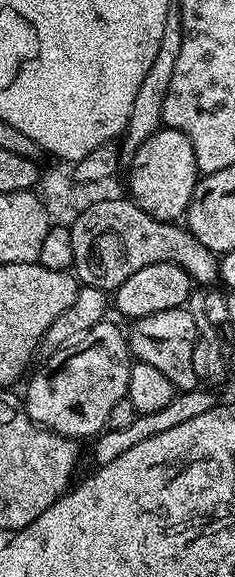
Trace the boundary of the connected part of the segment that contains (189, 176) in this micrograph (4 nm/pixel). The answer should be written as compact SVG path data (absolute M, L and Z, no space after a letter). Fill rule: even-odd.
M160 127L136 149L132 157L132 166L128 169L126 189L131 200L135 201L142 211L160 221L175 222L188 212L188 204L198 180L198 170L194 159L194 147L182 131ZM180 217L180 218L176 218Z

